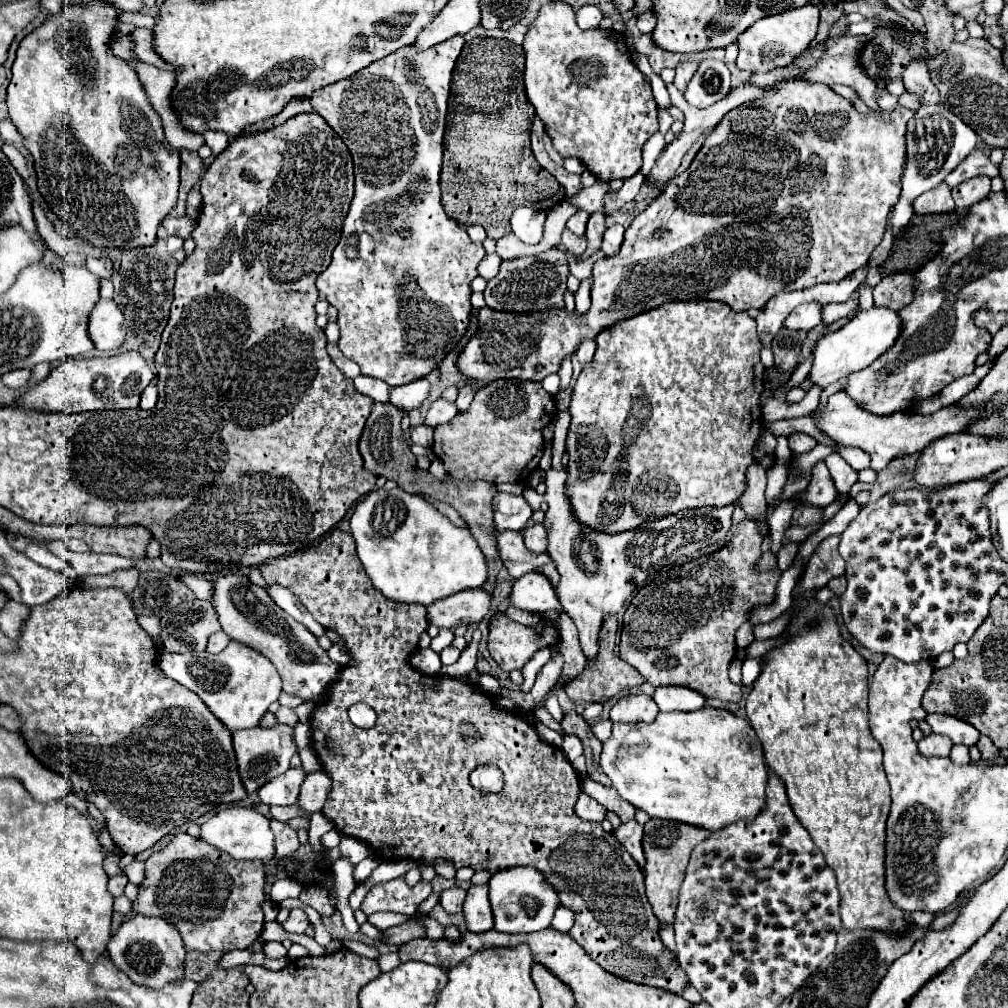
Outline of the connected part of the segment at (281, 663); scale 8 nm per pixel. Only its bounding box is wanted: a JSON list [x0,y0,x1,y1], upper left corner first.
[212,573,342,701]

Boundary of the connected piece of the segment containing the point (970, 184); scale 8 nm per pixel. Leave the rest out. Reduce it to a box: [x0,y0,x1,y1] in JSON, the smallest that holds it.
[952,177,990,207]

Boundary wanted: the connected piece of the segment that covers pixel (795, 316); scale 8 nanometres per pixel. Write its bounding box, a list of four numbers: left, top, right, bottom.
[782,303,822,331]

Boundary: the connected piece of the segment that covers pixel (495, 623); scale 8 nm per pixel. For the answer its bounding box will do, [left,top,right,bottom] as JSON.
[488,615,560,673]

